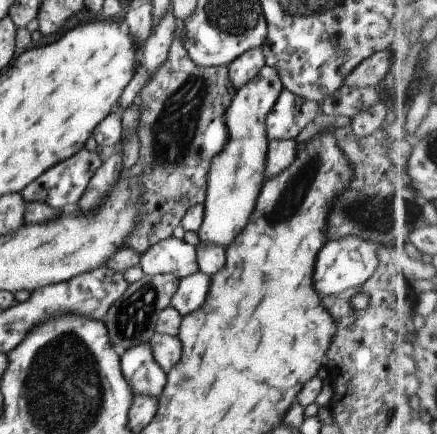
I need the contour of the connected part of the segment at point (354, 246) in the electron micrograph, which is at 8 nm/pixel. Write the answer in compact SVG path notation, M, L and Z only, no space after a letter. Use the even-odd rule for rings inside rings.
M345 236L342 240L326 242L326 246L318 252L314 266L314 288L320 297L330 294L340 294L348 288L362 286L378 268L378 248L380 244L362 240L358 236Z

